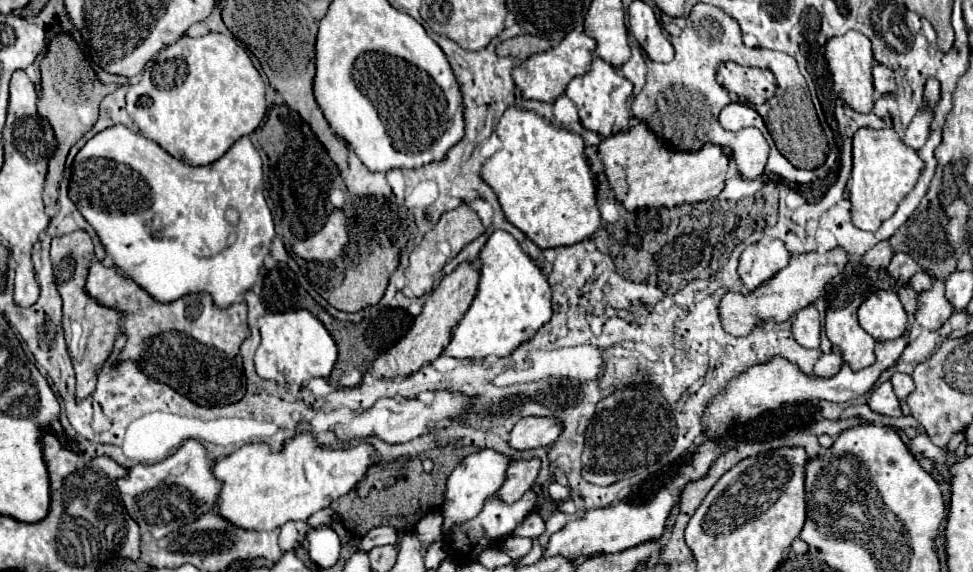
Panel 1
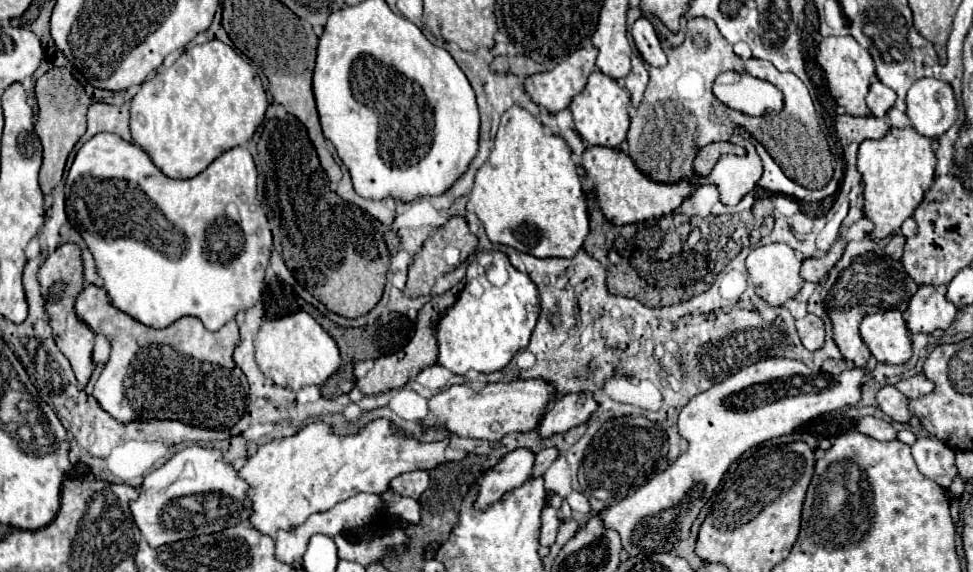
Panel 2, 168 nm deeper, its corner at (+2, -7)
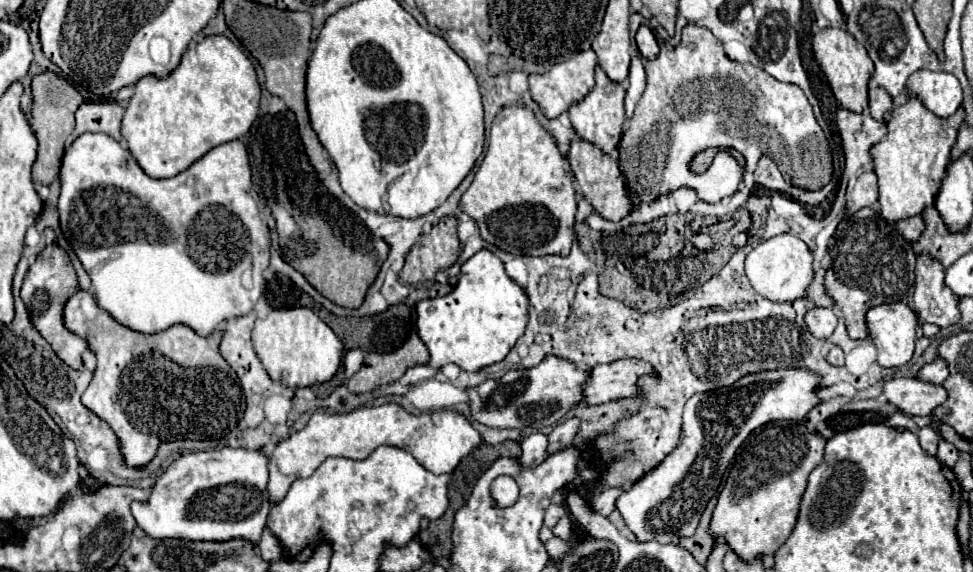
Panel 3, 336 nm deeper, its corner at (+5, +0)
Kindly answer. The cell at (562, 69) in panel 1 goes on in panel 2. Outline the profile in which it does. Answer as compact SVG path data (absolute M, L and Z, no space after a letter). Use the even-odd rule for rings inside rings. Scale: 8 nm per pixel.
M587 45L587 49L579 49L575 51L569 59L565 59L563 63L559 63L555 69L547 71L547 73L537 73L525 79L523 87L529 93L531 101L545 107L549 113L559 113L563 109L569 107L569 103L573 101L575 95L579 95L585 85L587 85L587 77L595 71L595 59L597 59L597 51L593 45Z

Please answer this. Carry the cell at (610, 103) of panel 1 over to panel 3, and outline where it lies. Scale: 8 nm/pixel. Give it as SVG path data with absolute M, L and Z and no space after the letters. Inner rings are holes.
M596 66L596 84L594 84L594 88L580 102L574 102L568 110L570 122L572 122L574 130L578 132L578 136L586 142L596 144L604 152L612 152L622 138L622 126L624 126L624 120L626 120L624 96L626 96L626 90L622 88L622 84L610 80L604 74L604 70L600 66Z

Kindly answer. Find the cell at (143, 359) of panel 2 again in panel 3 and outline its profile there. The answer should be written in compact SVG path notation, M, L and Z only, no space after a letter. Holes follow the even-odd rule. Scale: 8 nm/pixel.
M78 290L66 302L64 324L74 334L82 336L96 352L98 366L94 370L90 386L82 394L82 404L90 408L96 416L106 420L112 426L112 430L118 434L122 444L122 454L128 466L134 468L146 466L156 454L160 442L176 438L196 438L196 440L222 438L236 428L242 408L246 408L246 404L236 372L220 356L220 340L224 336L222 330L216 330L210 336L200 336L186 324L174 324L156 334L142 334L122 326L108 312L104 312L98 306L94 294L88 290Z

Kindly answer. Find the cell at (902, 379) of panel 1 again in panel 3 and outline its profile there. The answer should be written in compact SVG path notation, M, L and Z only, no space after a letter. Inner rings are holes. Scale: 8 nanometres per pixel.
M936 358L930 364L924 364L916 374L916 378L930 382L930 384L942 384L946 380L946 376L948 376L948 366L942 358Z

